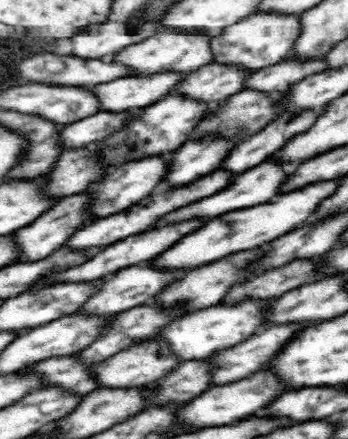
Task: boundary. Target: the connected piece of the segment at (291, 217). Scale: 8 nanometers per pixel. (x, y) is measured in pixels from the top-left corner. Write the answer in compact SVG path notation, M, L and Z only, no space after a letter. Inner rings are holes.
M330 180L316 182L302 190L278 196L278 202L272 202L272 204L259 204L252 208L226 212L218 218L208 220L200 230L190 232L188 236L180 238L172 248L162 251L158 258L143 265L160 271L190 271L220 261L236 252L262 247L276 237L302 226L313 213L313 210L310 210L310 204L314 204L314 200L318 200L318 196L326 196L326 192L330 192Z

